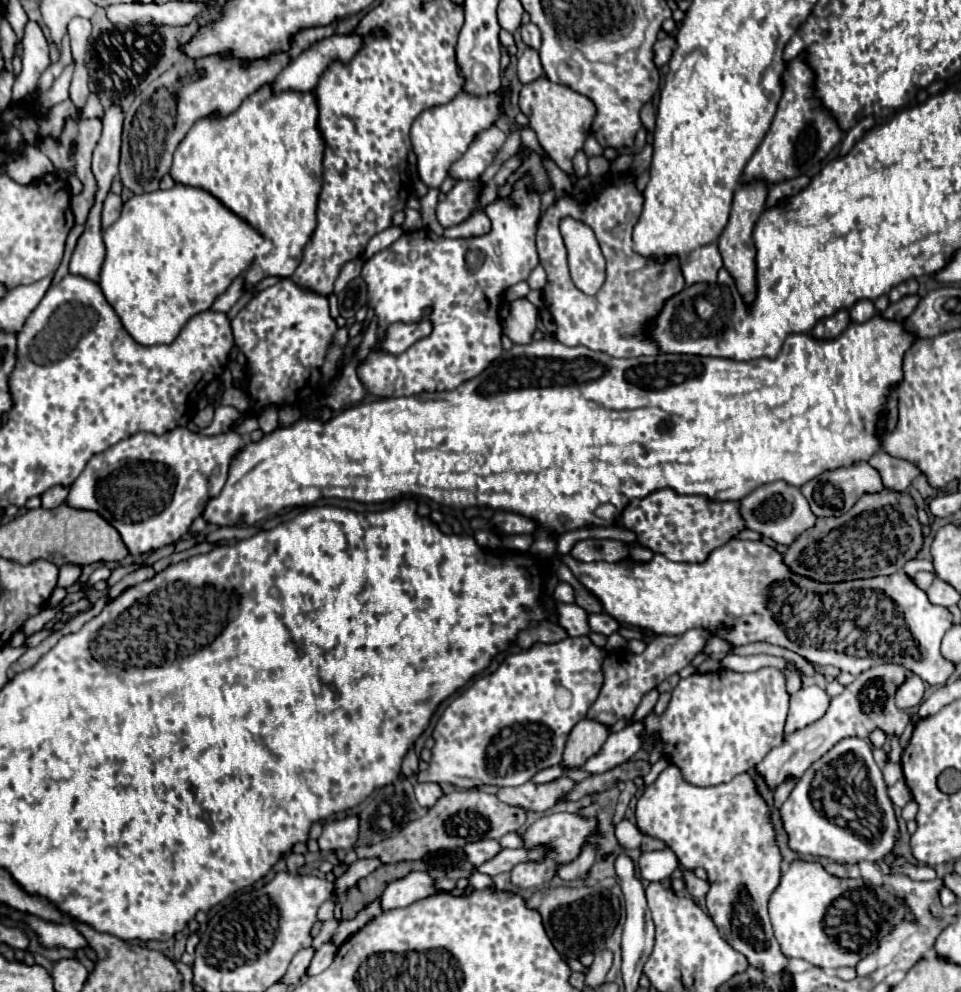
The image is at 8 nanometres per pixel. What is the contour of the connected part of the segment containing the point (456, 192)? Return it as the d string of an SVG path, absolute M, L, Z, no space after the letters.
M458 182L444 200L436 206L436 218L442 224L442 228L460 224L470 216L472 210L478 208L478 196L474 182Z

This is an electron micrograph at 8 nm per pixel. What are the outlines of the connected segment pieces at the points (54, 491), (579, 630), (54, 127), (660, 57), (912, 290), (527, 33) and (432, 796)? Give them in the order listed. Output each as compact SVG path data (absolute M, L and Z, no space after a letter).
M54 486L54 488L46 490L42 494L42 506L44 508L56 508L56 506L60 506L66 500L68 490L70 490L68 486Z
M558 604L558 622L566 628L568 636L586 636L588 628L588 612L574 604Z
M70 100L54 106L46 116L40 116L40 136L58 136L66 116L74 118L74 104Z
M666 36L664 40L658 40L654 44L654 64L662 68L670 60L672 50L674 50L674 36Z
M909 279L902 284L898 284L896 288L892 288L892 292L888 294L890 296L890 302L898 302L902 296L916 294L919 289L919 284L915 279Z
M524 24L522 26L522 40L526 46L534 48L534 50L540 50L540 44L542 44L542 38L540 38L540 30L536 24Z
M426 782L426 784L416 784L416 800L420 806L434 806L438 802L438 798L442 796L442 788L436 782Z

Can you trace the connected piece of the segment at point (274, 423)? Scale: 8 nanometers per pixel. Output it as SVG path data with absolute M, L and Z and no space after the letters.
M269 406L265 408L261 414L257 416L257 420L262 432L267 435L278 427L278 408Z

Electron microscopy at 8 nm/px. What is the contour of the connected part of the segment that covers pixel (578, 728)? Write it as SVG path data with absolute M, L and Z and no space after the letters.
M584 718L568 734L560 766L564 770L580 768L590 756L594 756L602 748L606 738L608 738L606 726L598 726L598 722L590 722L588 718Z

